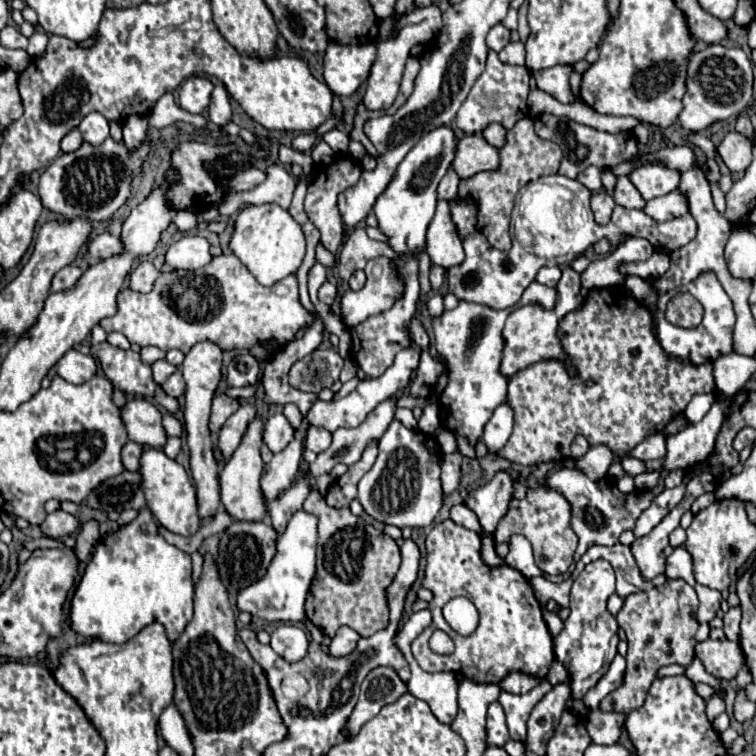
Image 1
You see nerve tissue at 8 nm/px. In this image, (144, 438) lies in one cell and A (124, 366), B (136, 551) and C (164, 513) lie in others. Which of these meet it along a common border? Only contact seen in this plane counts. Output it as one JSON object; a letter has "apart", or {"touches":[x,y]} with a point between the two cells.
{"A":{"touches":[139,396]},"B":"apart","C":{"touches":[152,447]}}

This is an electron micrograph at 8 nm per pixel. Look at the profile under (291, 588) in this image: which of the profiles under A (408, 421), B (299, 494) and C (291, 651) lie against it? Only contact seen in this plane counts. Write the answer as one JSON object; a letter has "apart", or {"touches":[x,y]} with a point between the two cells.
{"A":"apart","B":{"touches":[289,520]},"C":{"touches":[292,623]}}

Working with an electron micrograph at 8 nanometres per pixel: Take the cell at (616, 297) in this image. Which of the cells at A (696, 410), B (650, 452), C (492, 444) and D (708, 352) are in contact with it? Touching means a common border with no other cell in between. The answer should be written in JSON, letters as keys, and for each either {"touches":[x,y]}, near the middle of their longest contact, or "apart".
{"A":{"touches":[694,395]},"B":{"touches":[643,439]},"C":{"touches":[512,426]},"D":{"touches":[679,357]}}

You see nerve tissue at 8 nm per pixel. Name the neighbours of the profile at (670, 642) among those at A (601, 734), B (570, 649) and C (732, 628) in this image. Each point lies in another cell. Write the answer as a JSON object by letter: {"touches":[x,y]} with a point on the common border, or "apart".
{"A":{"touches":[612,711]},"B":{"touches":[616,621]},"C":"apart"}

